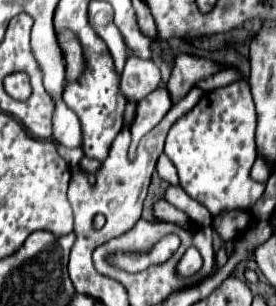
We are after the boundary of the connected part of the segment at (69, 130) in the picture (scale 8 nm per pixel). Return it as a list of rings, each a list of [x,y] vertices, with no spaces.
[[[62,100],[58,102],[58,110],[54,112],[54,138],[60,140],[66,148],[80,148],[80,124],[72,110],[66,110]]]

